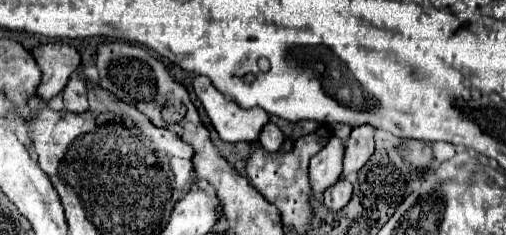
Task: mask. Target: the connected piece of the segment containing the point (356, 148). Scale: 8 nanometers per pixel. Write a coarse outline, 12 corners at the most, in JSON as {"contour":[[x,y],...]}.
{"contour":[[371,125],[351,131],[341,179],[357,173],[373,155]]}

